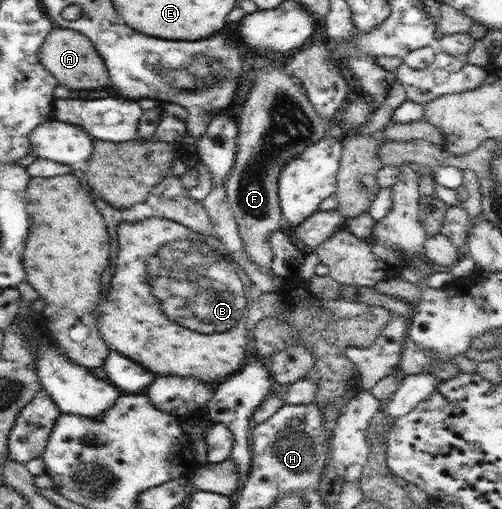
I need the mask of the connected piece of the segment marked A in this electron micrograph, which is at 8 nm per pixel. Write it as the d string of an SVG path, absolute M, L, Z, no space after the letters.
M56 26L48 34L39 50L39 61L52 76L55 76L67 89L102 89L110 82L104 59L92 41L81 32Z

